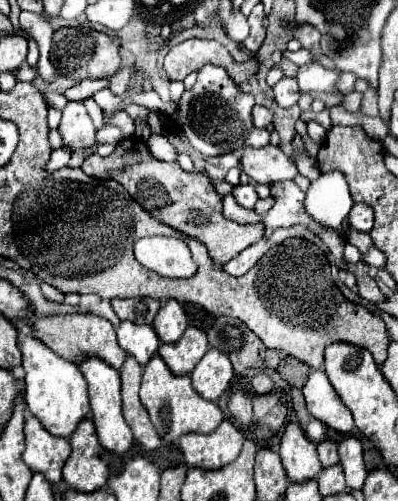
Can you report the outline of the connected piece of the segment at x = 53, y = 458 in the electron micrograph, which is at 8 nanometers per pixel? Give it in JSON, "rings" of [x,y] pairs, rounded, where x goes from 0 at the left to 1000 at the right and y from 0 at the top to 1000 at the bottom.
{"rings":[[[85,828],[65,832],[60,868],[65,868],[65,900],[55,904],[60,924],[80,940],[106,944],[131,968],[151,964],[156,932],[181,900],[171,876],[121,864]]]}

